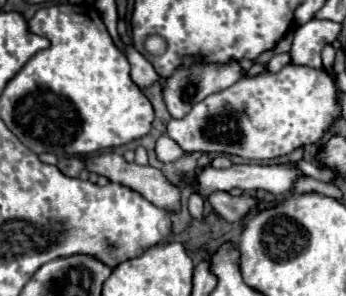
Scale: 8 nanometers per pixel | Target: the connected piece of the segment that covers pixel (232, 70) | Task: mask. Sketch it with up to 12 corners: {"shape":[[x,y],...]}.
{"shape":[[186,58],[164,88],[172,118],[242,78],[226,66]]}

